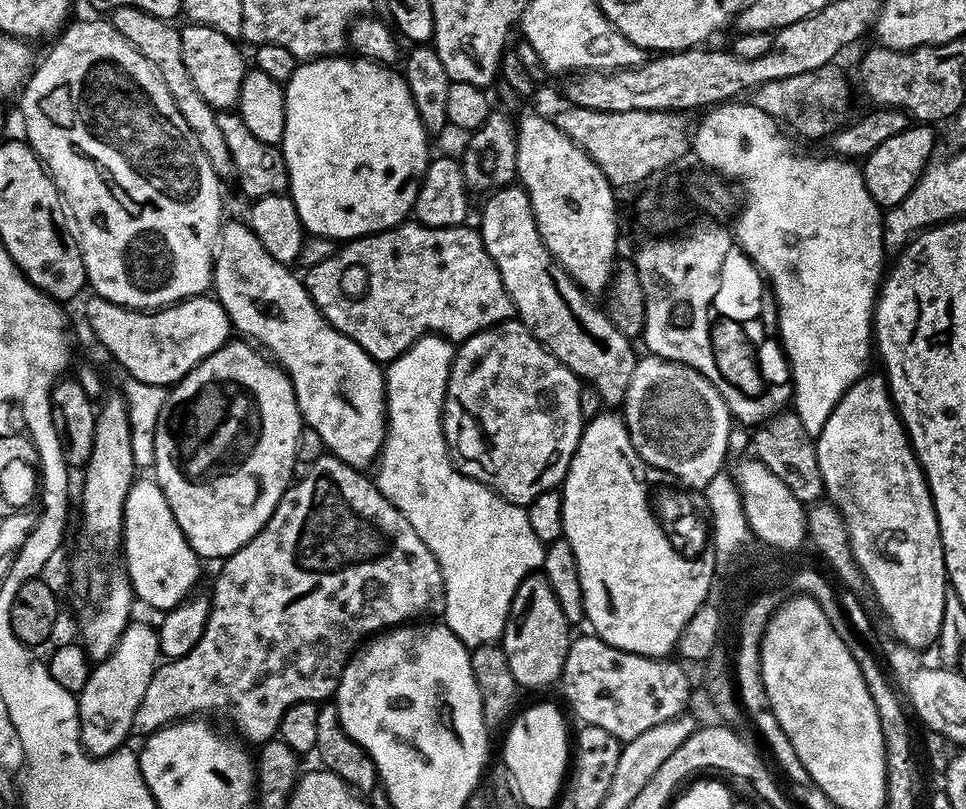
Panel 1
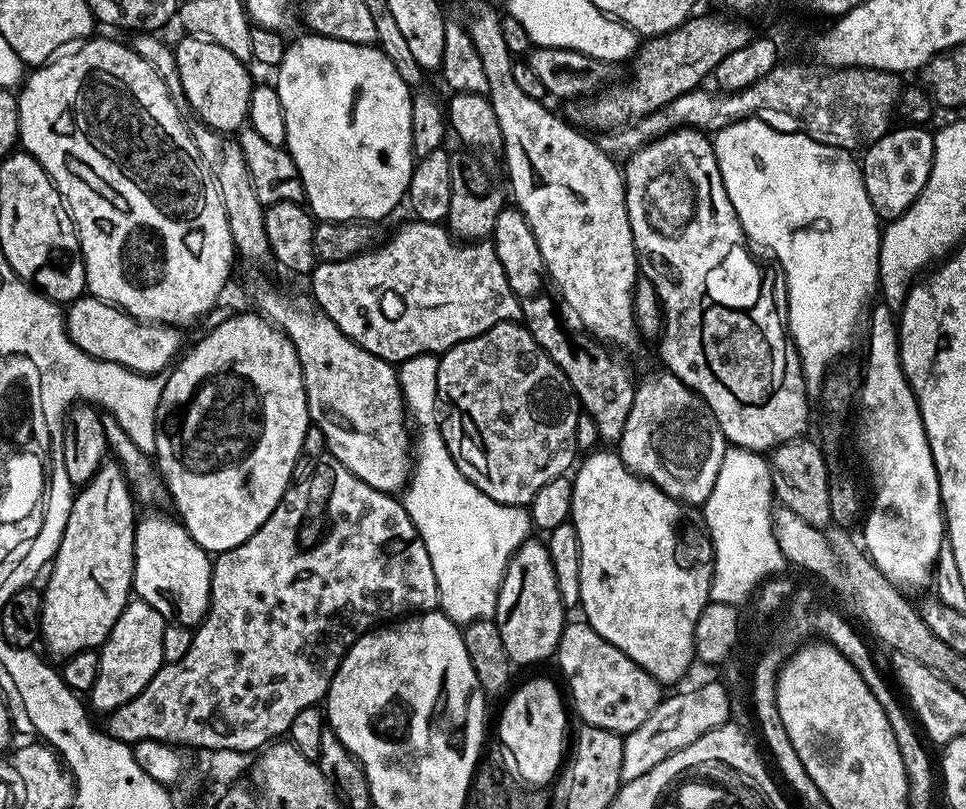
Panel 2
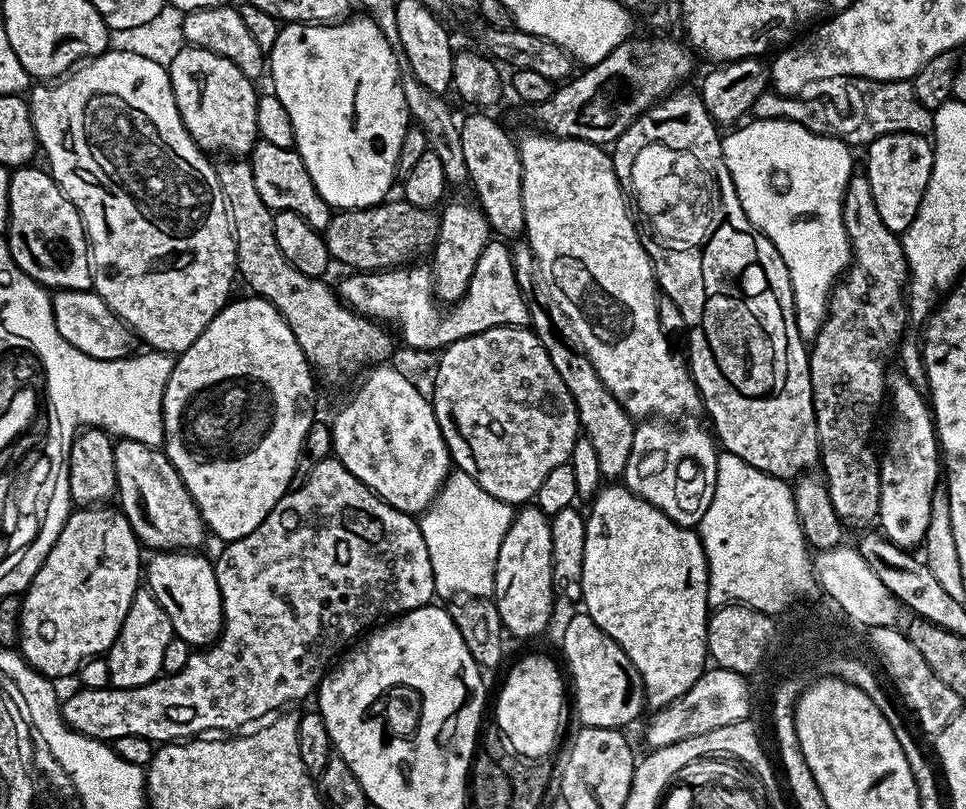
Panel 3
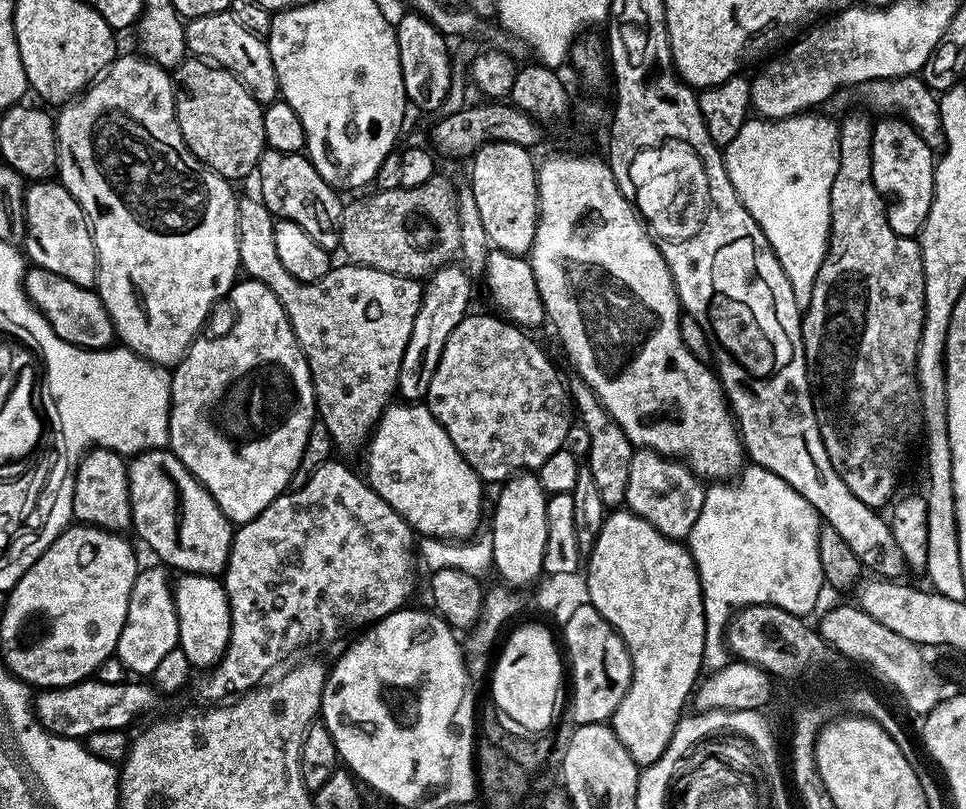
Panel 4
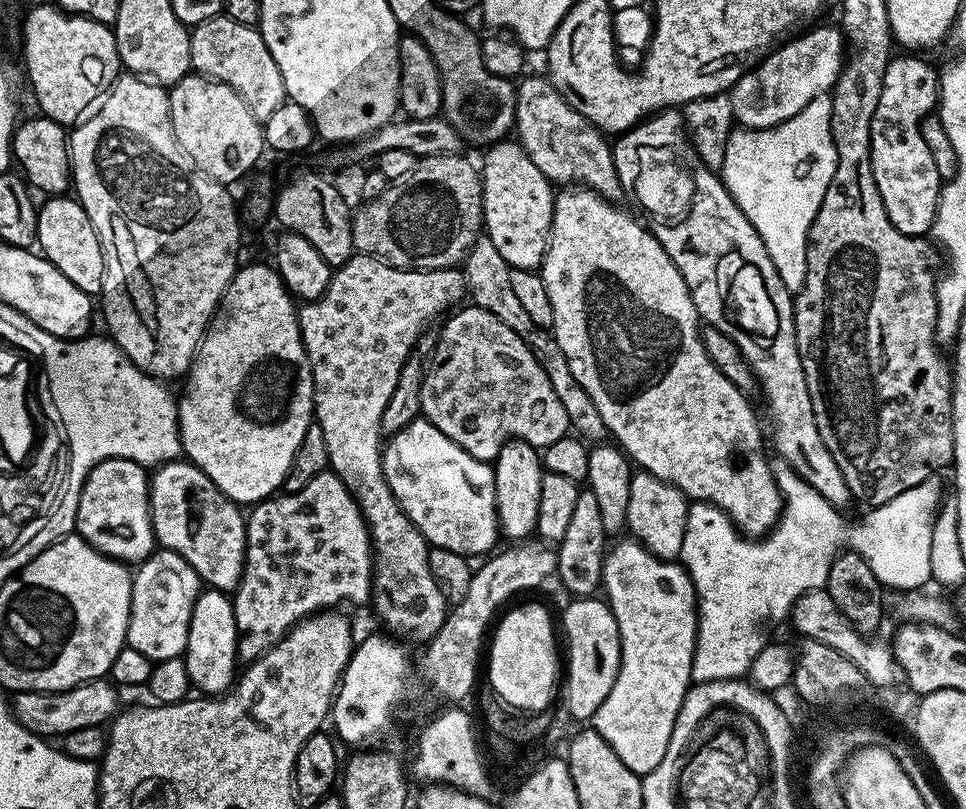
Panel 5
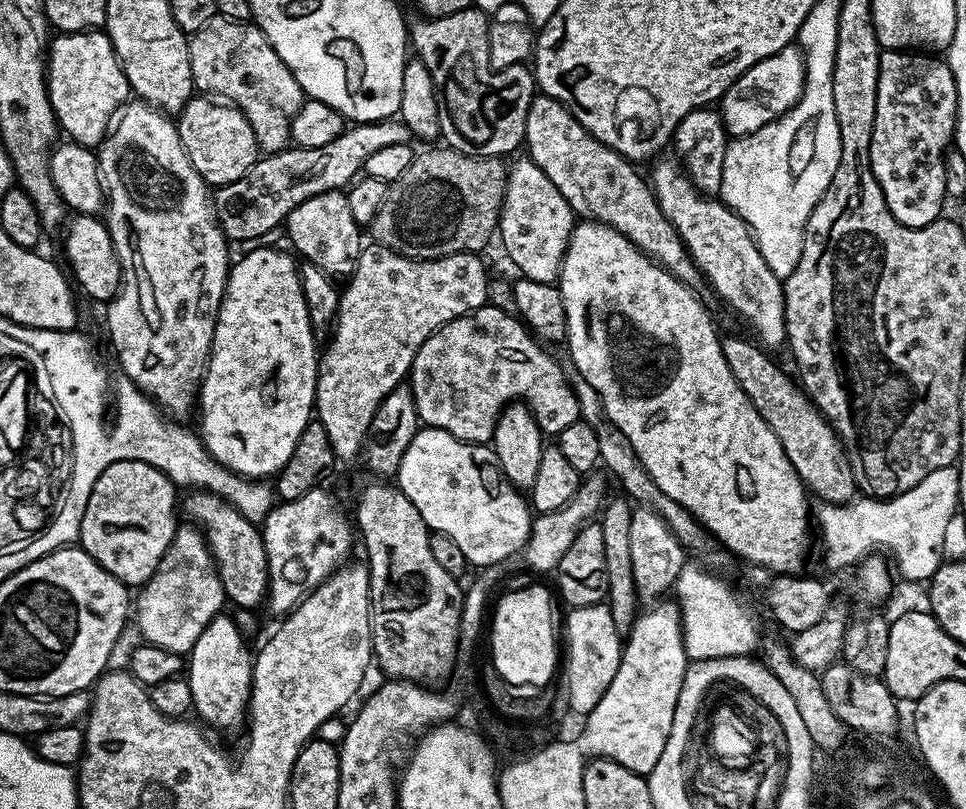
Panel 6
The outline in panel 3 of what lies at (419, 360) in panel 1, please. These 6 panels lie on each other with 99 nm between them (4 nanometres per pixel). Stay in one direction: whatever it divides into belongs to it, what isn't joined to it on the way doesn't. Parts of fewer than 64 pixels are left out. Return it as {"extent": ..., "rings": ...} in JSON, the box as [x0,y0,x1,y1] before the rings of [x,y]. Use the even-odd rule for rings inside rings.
{"extent":[418,471,513,597],"rings":[[[449,471],[440,493],[418,520],[434,570],[437,597],[493,595],[498,550],[502,550],[502,538],[506,538],[513,515],[513,505],[486,494],[470,474]]]}

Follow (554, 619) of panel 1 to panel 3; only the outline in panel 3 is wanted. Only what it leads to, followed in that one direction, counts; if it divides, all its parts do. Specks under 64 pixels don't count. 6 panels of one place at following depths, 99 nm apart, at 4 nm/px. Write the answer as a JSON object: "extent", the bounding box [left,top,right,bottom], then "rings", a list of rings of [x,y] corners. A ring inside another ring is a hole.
{"extent":[494,506,552,636],"rings":[[[524,506],[513,515],[502,550],[498,550],[494,603],[504,623],[505,633],[512,636],[536,636],[552,616],[552,522],[538,507]]]}

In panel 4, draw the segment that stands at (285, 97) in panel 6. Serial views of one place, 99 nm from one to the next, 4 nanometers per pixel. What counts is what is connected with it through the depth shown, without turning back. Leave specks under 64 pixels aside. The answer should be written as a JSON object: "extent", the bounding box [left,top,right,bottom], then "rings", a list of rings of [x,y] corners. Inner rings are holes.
{"extent":[184,14,280,106],"rings":[[[231,14],[199,16],[188,20],[184,26],[184,42],[193,57],[207,58],[227,72],[233,72],[262,106],[274,103],[280,96],[278,74],[270,58],[267,39],[250,34],[250,30],[238,26]]]}

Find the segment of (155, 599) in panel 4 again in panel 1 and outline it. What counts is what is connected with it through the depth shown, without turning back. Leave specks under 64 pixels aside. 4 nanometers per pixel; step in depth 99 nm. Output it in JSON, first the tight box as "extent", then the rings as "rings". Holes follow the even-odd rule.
{"extent":[76,622,161,756],"rings":[[[129,622],[122,638],[104,660],[93,667],[86,686],[76,696],[80,719],[80,741],[89,756],[108,756],[125,747],[128,735],[133,735],[134,714],[146,698],[146,686],[161,663],[160,634],[148,624]]]}

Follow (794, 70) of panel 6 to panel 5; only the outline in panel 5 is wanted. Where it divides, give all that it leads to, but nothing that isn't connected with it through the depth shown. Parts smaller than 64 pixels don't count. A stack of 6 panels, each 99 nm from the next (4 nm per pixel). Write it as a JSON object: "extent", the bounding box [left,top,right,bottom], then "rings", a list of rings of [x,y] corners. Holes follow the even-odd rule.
{"extent":[730,27,846,128],"rings":[[[839,27],[816,28],[797,40],[789,39],[768,53],[730,89],[737,125],[773,128],[794,118],[816,96],[831,93],[846,63],[846,41]]]}

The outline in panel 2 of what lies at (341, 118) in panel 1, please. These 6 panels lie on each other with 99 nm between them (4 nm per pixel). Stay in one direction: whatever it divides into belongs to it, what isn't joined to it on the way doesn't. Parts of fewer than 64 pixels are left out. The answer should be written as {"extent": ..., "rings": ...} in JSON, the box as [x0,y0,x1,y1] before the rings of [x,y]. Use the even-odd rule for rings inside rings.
{"extent":[274,34,414,222],"rings":[[[305,34],[289,43],[286,54],[279,68],[275,69],[274,87],[278,90],[278,98],[282,98],[282,110],[286,114],[286,147],[294,158],[294,166],[298,166],[298,174],[302,178],[304,200],[309,212],[317,221],[367,221],[380,222],[383,216],[388,216],[399,204],[405,203],[410,186],[410,178],[414,167],[411,138],[411,104],[413,89],[402,82],[402,74],[394,70],[394,62],[386,58],[386,54],[375,43],[356,45],[354,42],[339,41],[315,34]]]}

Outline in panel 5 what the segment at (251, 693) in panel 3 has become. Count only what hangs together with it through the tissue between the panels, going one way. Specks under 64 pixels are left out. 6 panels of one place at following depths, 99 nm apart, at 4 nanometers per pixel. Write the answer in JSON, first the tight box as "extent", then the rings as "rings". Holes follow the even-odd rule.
{"extent":[10,470,372,738],"rings":[[[331,470],[318,474],[318,478],[311,480],[302,490],[276,494],[260,501],[247,513],[246,521],[248,544],[244,573],[231,597],[236,619],[236,654],[241,661],[257,660],[307,616],[335,609],[343,600],[352,604],[369,603],[372,594],[372,538],[368,535],[368,523],[350,490],[346,490]],[[101,678],[89,680],[77,688],[67,688],[64,692],[17,692],[11,697],[10,707],[17,722],[35,736],[62,738],[67,732],[82,730],[86,726],[107,725],[118,712],[115,690],[107,679]]]}

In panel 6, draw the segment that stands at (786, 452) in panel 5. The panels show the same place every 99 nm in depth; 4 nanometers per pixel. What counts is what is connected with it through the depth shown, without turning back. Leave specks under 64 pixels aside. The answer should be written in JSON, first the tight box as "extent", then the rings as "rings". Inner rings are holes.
{"extent":[650,159,786,350],"rings":[[[675,159],[659,160],[651,165],[650,187],[656,193],[662,214],[666,214],[674,230],[678,230],[680,241],[686,246],[701,277],[756,331],[755,339],[765,349],[773,350],[779,344],[783,345],[786,340],[784,286],[774,270],[766,266],[766,258],[762,258],[748,223],[727,204],[699,192]]]}

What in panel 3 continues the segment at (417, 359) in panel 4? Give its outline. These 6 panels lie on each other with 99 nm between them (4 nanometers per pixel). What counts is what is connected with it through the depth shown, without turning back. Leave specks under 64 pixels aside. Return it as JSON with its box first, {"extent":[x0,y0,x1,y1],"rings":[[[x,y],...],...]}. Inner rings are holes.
{"extent":[430,199,494,302],"rings":[[[471,199],[450,200],[439,209],[440,225],[437,230],[437,240],[430,253],[432,290],[436,293],[437,301],[440,302],[444,300],[455,302],[464,296],[470,278],[474,276],[474,266],[478,266],[478,258],[482,258],[482,250],[486,250],[486,246],[494,236],[486,214],[480,209],[479,204]]]}

